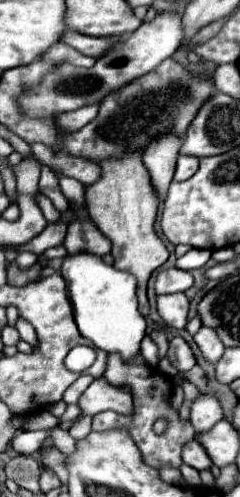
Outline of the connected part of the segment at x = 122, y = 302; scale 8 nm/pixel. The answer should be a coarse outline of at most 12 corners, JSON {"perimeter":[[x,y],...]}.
{"perimeter":[[92,253],[66,255],[82,337],[124,363],[146,319],[136,279]]}

